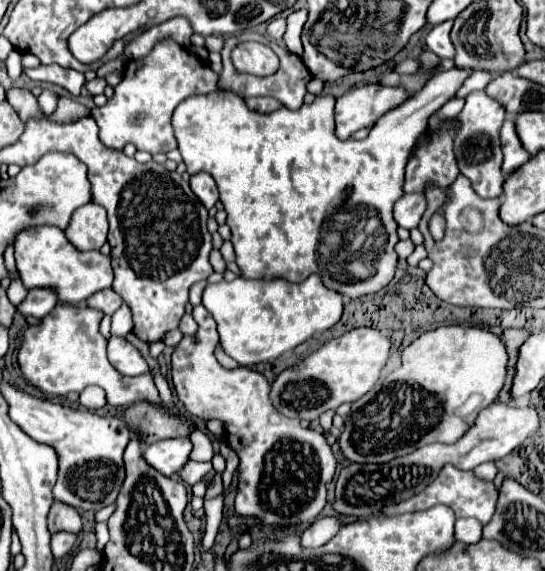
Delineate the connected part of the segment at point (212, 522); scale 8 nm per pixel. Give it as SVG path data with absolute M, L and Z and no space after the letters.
M214 497L210 501L204 501L204 511L206 511L206 527L204 527L204 537L200 541L202 551L210 551L214 545L214 537L218 533L218 527L222 523L222 509L224 509L224 497Z

